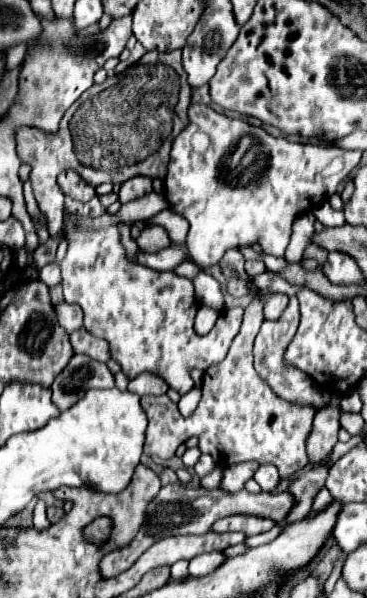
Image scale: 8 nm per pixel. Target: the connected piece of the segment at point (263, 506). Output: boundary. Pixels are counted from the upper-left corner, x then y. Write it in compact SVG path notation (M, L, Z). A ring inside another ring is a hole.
M165 485L157 493L157 497L149 503L147 519L145 519L141 531L137 533L137 537L127 547L115 549L103 557L101 575L103 577L115 577L115 575L123 573L125 569L129 569L135 563L135 559L139 559L139 555L143 551L147 551L155 541L159 541L163 537L203 535L203 533L211 531L211 525L217 519L229 517L235 513L247 513L247 515L259 515L259 517L283 521L295 505L297 505L297 501L293 501L293 495L289 491L283 491L283 493L263 493L261 491L261 493L253 495L245 489L239 493L225 493L221 489L203 489L203 487L191 489L191 487L183 487L183 485Z

